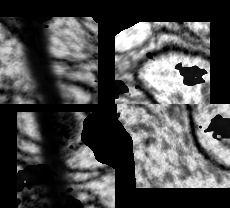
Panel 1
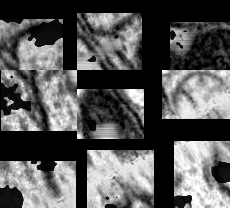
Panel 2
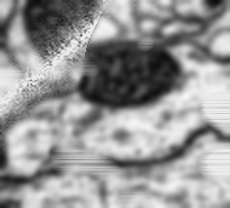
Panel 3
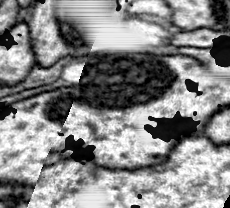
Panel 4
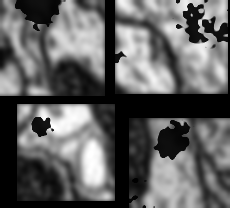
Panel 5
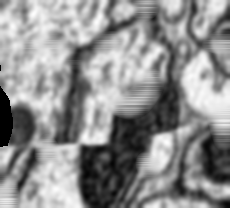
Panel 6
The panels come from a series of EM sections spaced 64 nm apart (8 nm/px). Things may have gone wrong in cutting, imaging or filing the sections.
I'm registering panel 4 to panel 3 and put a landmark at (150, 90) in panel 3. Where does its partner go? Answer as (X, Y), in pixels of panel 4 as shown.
(153, 98)

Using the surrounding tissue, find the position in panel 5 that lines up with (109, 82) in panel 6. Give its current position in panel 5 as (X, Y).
(124, 67)

